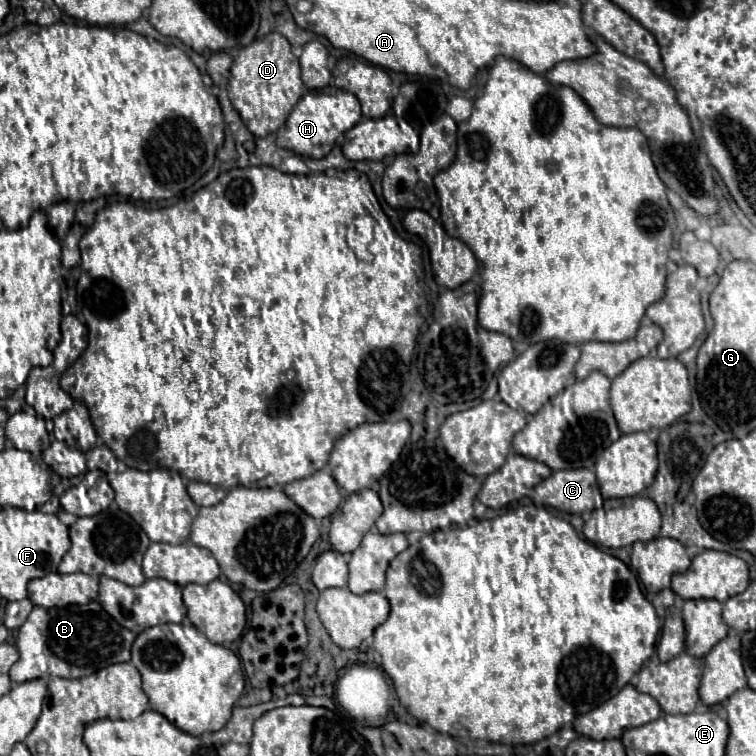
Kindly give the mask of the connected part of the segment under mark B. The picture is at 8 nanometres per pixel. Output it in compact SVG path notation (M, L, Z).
M99 602L51 610L35 606L25 624L19 628L16 638L19 660L11 668L11 680L25 682L45 678L48 687L49 678L83 678L109 664L127 662L131 658L133 640L135 634L119 626Z

